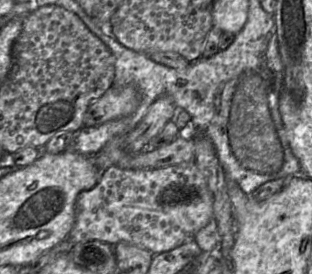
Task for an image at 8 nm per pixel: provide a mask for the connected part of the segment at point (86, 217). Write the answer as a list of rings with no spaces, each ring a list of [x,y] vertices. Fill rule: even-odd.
[[[194,161],[158,169],[124,169],[112,165],[102,173],[94,187],[78,195],[75,209],[75,222],[67,237],[71,245],[90,240],[112,245],[125,241],[153,254],[170,251],[185,241],[194,239],[196,233],[214,219],[213,195]]]

